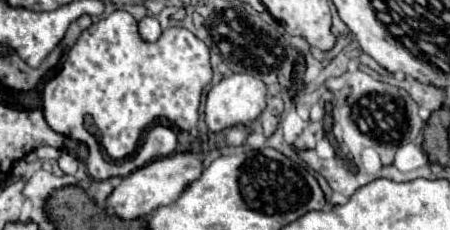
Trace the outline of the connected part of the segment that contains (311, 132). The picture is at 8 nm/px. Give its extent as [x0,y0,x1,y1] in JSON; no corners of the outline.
[292,123,324,151]

